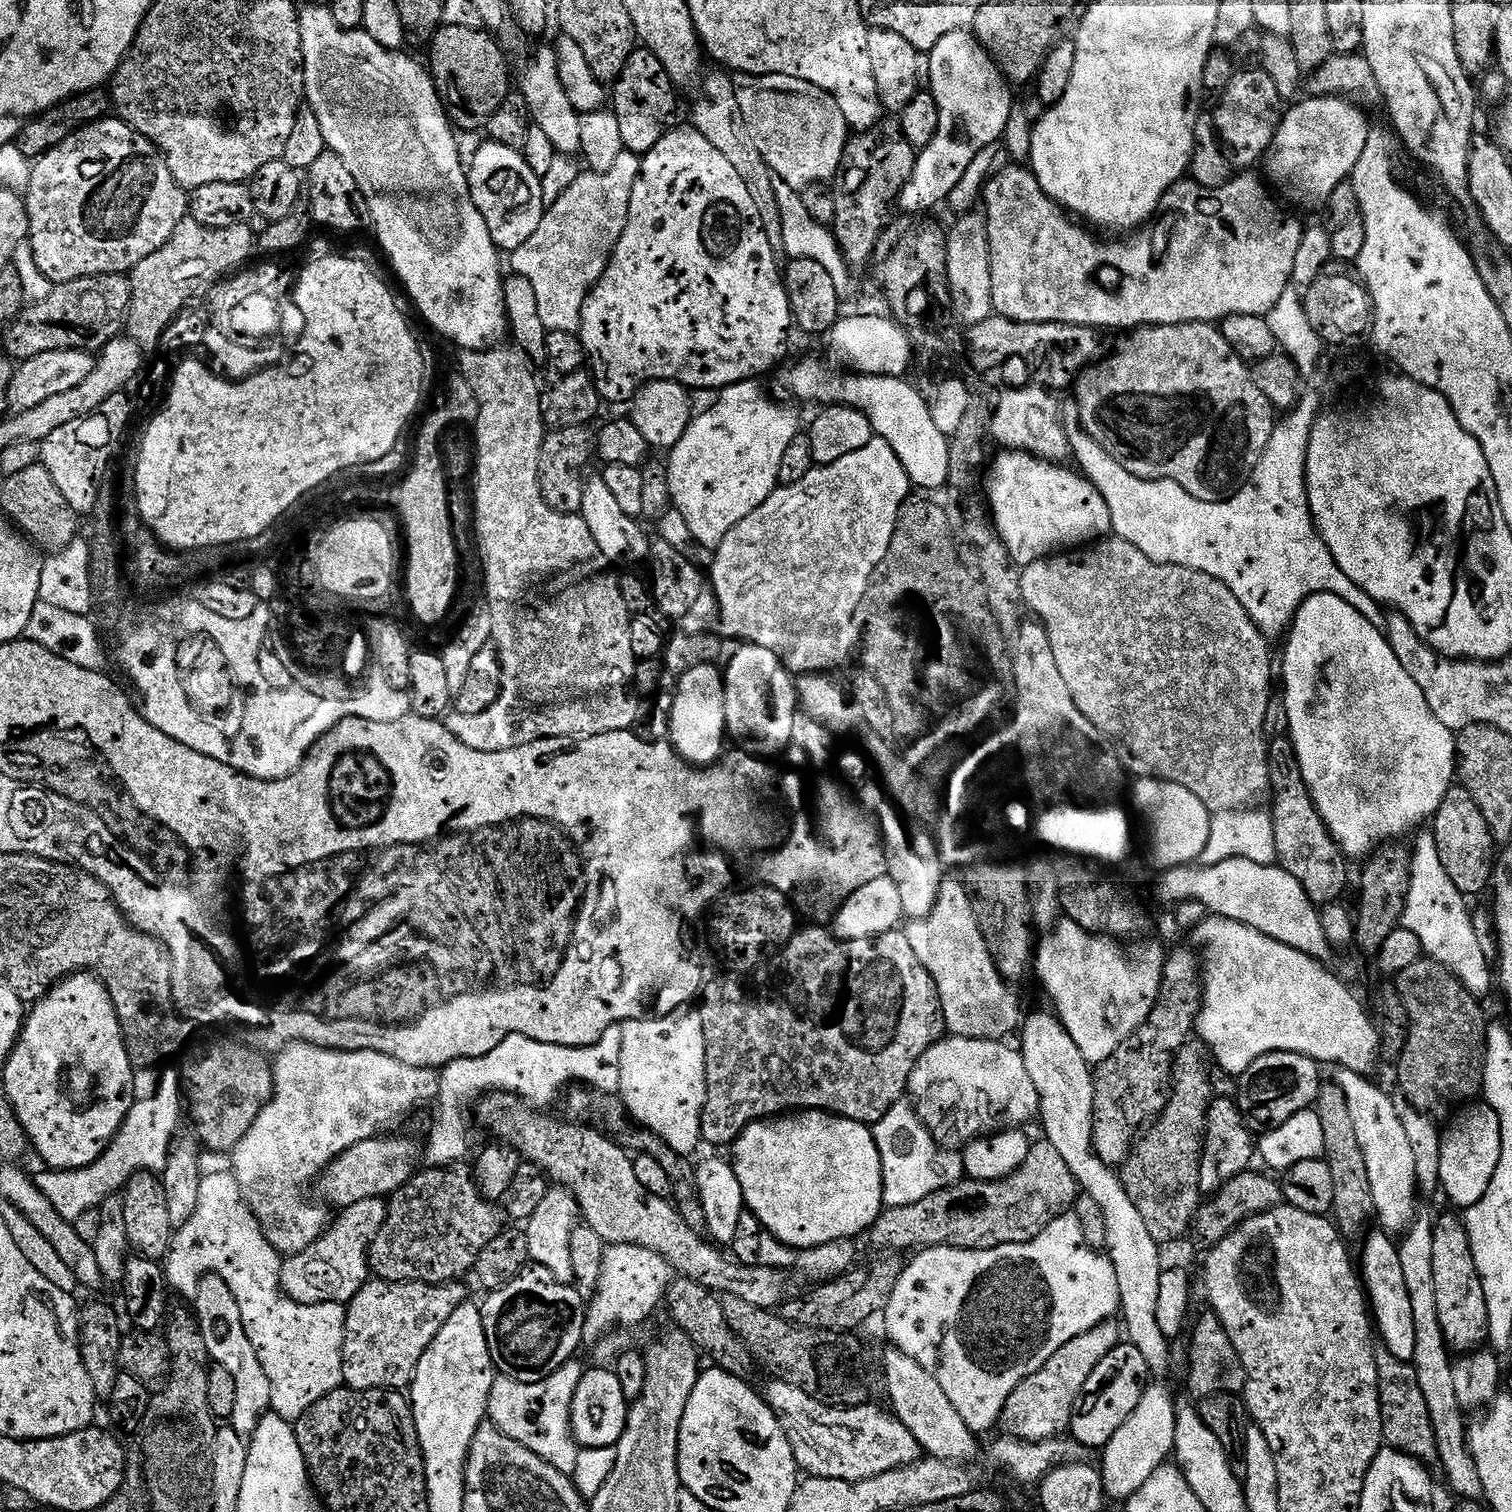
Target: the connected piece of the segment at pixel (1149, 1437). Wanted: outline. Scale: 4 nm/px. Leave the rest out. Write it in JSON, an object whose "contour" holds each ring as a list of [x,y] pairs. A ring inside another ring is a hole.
{"contour":[[[1156,1382],[1149,1383],[1144,1392],[1142,1402],[1134,1406],[1134,1414],[1122,1422],[1118,1434],[1110,1438],[1103,1448],[1104,1461],[1098,1464],[1100,1478],[1104,1483],[1104,1494],[1109,1501],[1127,1502],[1142,1486],[1146,1486],[1146,1478],[1154,1474],[1173,1455],[1174,1426],[1176,1425],[1177,1401],[1172,1401],[1172,1392]]]}

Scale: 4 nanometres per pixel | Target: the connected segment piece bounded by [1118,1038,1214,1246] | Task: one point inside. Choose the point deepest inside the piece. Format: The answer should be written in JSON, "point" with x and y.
{"point":[1162,1173]}

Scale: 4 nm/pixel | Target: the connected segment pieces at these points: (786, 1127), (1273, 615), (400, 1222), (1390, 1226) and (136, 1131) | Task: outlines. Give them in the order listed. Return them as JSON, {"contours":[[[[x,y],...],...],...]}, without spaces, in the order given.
{"contours":[[[[797,1110],[791,1114],[781,1115],[779,1118],[759,1120],[756,1124],[750,1125],[746,1131],[731,1145],[730,1163],[736,1172],[738,1186],[742,1186],[742,1194],[747,1211],[753,1212],[760,1225],[766,1230],[769,1237],[777,1236],[784,1244],[789,1244],[795,1250],[822,1246],[831,1240],[851,1240],[860,1238],[860,1235],[867,1233],[880,1213],[884,1211],[884,1179],[882,1178],[882,1158],[878,1154],[878,1146],[874,1142],[874,1134],[869,1125],[862,1122],[854,1122],[845,1116],[835,1116],[833,1112],[822,1112],[819,1110]]],[[[1061,395],[1058,403],[1068,439],[1068,450],[1071,459],[1076,459],[1075,467],[1099,490],[1106,506],[1110,506],[1112,532],[1119,539],[1138,546],[1138,550],[1142,550],[1146,558],[1159,564],[1181,564],[1218,578],[1218,582],[1225,584],[1230,594],[1234,594],[1234,598],[1242,602],[1246,614],[1250,614],[1261,634],[1269,638],[1283,637],[1292,627],[1292,619],[1304,601],[1320,592],[1329,592],[1350,602],[1350,606],[1354,606],[1354,610],[1358,610],[1358,614],[1362,614],[1362,618],[1366,618],[1376,628],[1385,627],[1386,614],[1381,605],[1357,584],[1350,582],[1346,574],[1342,574],[1338,562],[1334,562],[1334,554],[1330,554],[1326,542],[1322,542],[1322,538],[1316,533],[1316,525],[1312,522],[1304,473],[1313,426],[1311,419],[1281,419],[1270,434],[1270,442],[1266,442],[1266,450],[1254,466],[1252,475],[1227,498],[1206,502],[1186,494],[1182,486],[1169,480],[1143,480],[1130,474],[1130,470],[1126,470],[1122,462],[1110,458],[1110,454],[1106,454],[1106,450],[1102,450],[1102,446],[1098,446],[1098,442],[1094,442],[1094,438],[1090,438],[1090,434],[1086,434],[1081,428],[1075,395]]],[[[464,1162],[417,1171],[402,1188],[392,1193],[387,1206],[386,1222],[382,1230],[378,1230],[368,1251],[368,1267],[375,1279],[385,1280],[388,1284],[451,1284],[463,1281],[463,1276],[475,1269],[478,1254],[482,1254],[482,1250],[486,1250],[486,1246],[490,1246],[497,1234],[506,1228],[501,1209],[493,1201],[482,1198],[471,1167]]],[[[1337,1067],[1335,1072],[1334,1082],[1346,1096],[1346,1106],[1350,1106],[1350,1119],[1354,1122],[1354,1134],[1358,1138],[1358,1146],[1362,1146],[1362,1158],[1366,1162],[1366,1174],[1370,1178],[1370,1194],[1374,1198],[1375,1219],[1380,1219],[1379,1227],[1383,1231],[1389,1234],[1403,1234],[1408,1231],[1418,1215],[1415,1200],[1415,1196],[1418,1196],[1418,1185],[1414,1153],[1410,1141],[1406,1138],[1406,1129],[1402,1126],[1397,1101],[1392,1101],[1378,1085],[1371,1084],[1373,1081],[1369,1077],[1342,1067]]],[[[155,1067],[139,1069],[132,1077],[132,1105],[118,1130],[116,1137],[110,1142],[103,1154],[90,1166],[77,1168],[75,1172],[58,1172],[55,1170],[43,1170],[35,1173],[34,1179],[38,1190],[53,1203],[54,1209],[66,1221],[73,1223],[81,1217],[86,1210],[99,1208],[108,1196],[115,1196],[128,1183],[128,1179],[139,1172],[153,1174],[163,1173],[168,1161],[168,1151],[172,1148],[173,1140],[177,1139],[176,1127],[180,1124],[180,1104],[182,1108],[182,1080],[179,1075],[172,1072],[164,1072],[159,1076]]]]}

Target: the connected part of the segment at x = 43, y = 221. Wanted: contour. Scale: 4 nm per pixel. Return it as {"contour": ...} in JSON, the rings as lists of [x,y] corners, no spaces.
{"contour":[[[105,118],[88,124],[85,128],[79,128],[74,134],[70,134],[70,138],[66,138],[66,142],[54,146],[54,150],[35,157],[30,182],[26,189],[28,240],[33,246],[34,260],[38,264],[38,269],[53,286],[65,284],[83,276],[101,276],[111,272],[117,274],[131,273],[134,265],[142,262],[142,258],[154,254],[154,250],[163,246],[170,238],[170,234],[174,234],[176,227],[185,220],[188,216],[188,197],[189,193],[174,178],[174,174],[170,174],[170,166],[166,166],[164,153],[159,148],[155,148],[145,136],[138,134],[138,130],[134,130],[119,118]]]}

